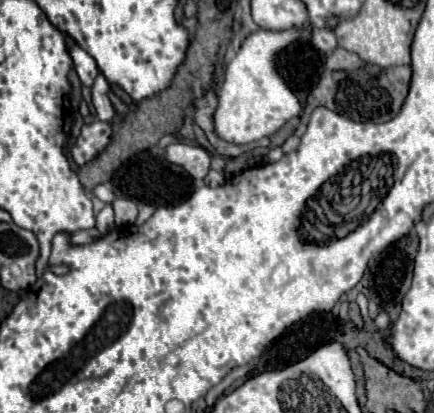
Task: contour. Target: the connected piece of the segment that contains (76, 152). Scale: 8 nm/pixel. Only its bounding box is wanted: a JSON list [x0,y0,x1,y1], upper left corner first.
[70,120,112,166]

